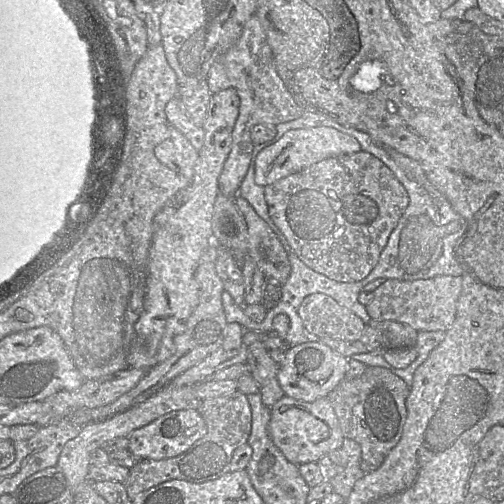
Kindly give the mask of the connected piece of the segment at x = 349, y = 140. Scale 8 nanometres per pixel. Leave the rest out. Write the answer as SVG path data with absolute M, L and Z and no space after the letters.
M322 126L289 130L258 154L255 160L255 182L259 186L266 187L326 158L360 151L361 146L355 138L335 128Z

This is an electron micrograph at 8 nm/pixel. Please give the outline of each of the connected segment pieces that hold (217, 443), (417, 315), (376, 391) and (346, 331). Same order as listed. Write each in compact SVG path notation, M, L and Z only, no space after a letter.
M237 389L230 394L202 400L197 411L206 422L206 435L175 457L161 460L144 459L135 463L124 482L131 500L139 493L166 481L177 479L202 483L230 472L229 464L233 452L247 443L252 429L252 413L247 396Z
M439 275L414 281L389 279L373 292L373 299L365 307L375 321L396 321L416 331L446 332L454 322L461 290L461 276Z
M368 366L362 375L343 379L328 394L344 438L352 439L361 446L360 467L364 473L376 470L399 442L407 418L409 392L406 383L391 371Z
M326 294L307 296L298 309L306 330L319 337L342 341L359 341L366 324Z

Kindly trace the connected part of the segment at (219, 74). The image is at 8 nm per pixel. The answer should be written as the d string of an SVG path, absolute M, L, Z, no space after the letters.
M256 15L252 16L246 22L237 42L211 66L207 77L207 83L212 94L227 88L233 88L236 90L240 98L239 115L232 132L231 151L224 163L219 178L220 193L226 197L236 198L242 181L250 166L254 149L254 143L251 139L251 129L257 124L276 126L284 122L292 121L299 118L305 111L299 106L285 82L278 75L271 47L268 44L261 22Z

